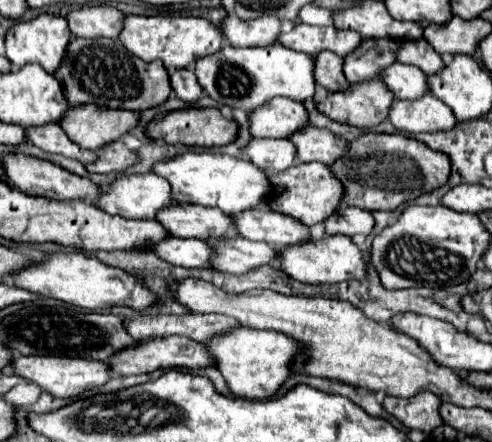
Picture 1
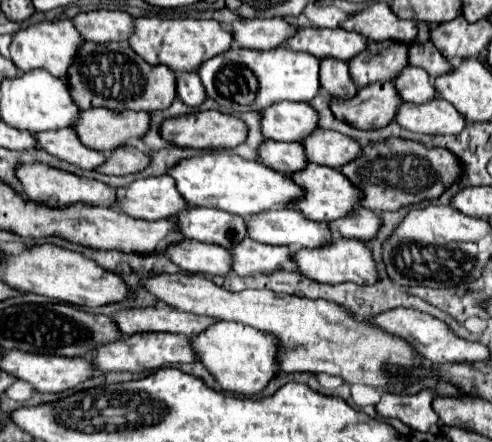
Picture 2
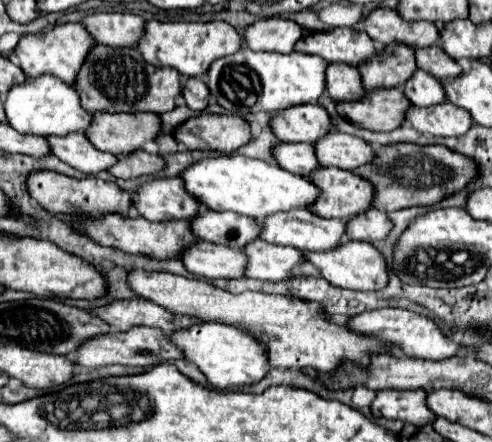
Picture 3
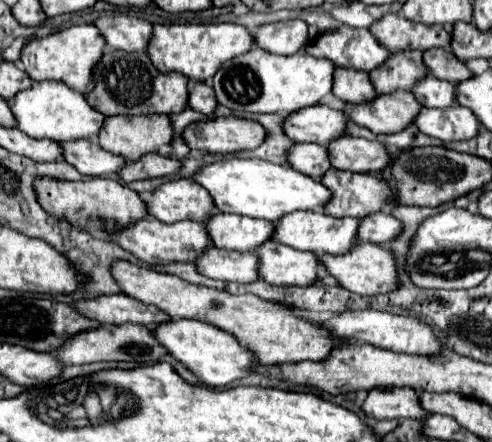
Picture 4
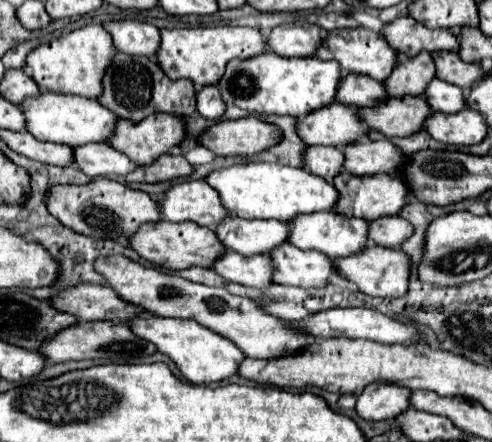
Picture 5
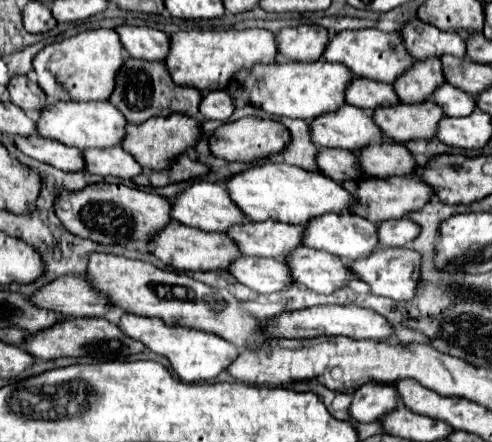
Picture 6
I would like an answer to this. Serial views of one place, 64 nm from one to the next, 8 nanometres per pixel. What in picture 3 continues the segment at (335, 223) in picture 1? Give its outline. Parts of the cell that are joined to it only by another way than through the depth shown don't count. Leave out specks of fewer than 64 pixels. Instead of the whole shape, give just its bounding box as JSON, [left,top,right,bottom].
[346,208,392,242]

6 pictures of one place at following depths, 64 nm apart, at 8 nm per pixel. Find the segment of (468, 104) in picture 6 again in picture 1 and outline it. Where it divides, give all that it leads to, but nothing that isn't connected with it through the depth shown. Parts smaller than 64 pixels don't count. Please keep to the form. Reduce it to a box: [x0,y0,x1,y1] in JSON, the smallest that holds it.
[380,62,428,100]

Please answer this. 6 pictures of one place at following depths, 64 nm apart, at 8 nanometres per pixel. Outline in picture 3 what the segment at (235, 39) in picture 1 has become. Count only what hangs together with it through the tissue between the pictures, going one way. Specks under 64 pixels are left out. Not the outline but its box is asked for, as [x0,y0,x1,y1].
[244,18,304,52]

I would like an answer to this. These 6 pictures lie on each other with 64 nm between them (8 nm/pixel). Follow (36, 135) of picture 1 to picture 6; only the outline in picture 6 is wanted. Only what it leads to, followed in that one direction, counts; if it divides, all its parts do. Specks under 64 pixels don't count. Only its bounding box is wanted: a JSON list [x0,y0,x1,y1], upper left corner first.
[84,146,142,178]

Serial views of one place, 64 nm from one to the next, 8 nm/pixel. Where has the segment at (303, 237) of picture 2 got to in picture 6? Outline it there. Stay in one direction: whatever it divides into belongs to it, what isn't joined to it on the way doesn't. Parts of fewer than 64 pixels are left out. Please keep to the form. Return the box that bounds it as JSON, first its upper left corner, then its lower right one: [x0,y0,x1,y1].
[302,212,380,264]

